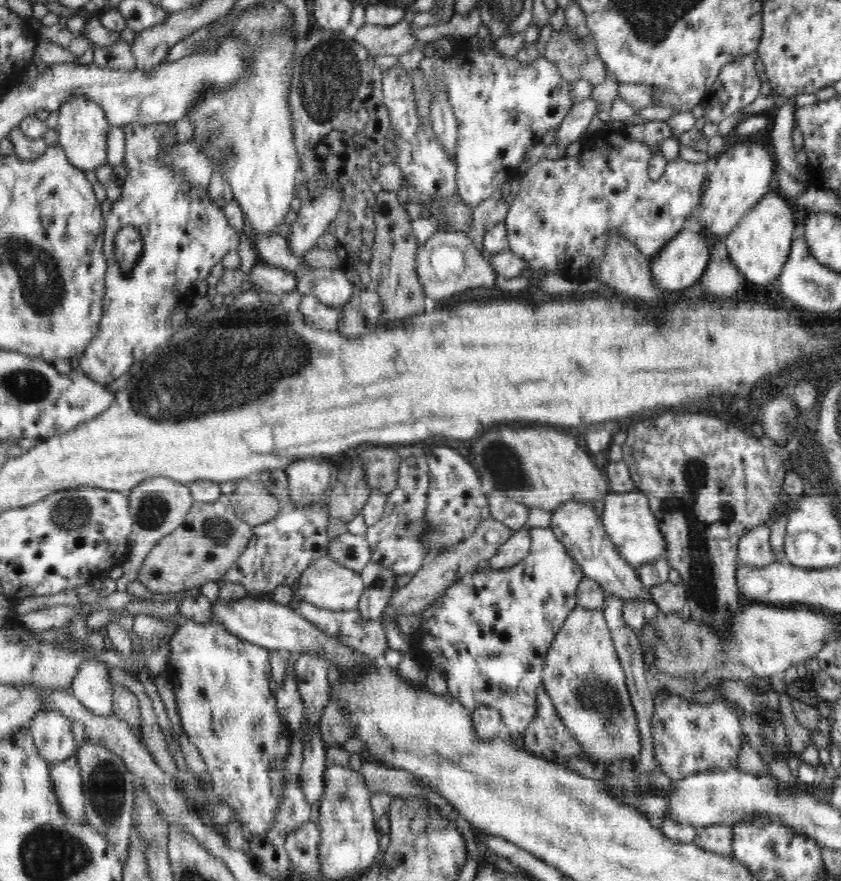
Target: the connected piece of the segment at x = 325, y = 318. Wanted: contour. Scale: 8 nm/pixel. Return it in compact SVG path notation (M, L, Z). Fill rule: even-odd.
M305 294L300 302L297 314L312 328L323 331L336 331L340 324L342 308L324 305L314 295Z

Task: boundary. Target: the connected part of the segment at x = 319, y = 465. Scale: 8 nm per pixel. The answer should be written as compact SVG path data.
M316 457L295 460L285 468L290 489L288 497L296 508L318 501L327 502L326 492L335 468L328 460Z

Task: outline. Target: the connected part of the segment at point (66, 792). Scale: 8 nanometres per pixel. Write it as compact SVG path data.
M76 754L51 765L54 792L56 797L58 797L58 803L60 803L62 811L72 821L86 823L83 782L80 775L80 765L78 765Z

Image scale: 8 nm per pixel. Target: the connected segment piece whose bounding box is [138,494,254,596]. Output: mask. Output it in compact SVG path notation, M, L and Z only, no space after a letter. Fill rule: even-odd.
M222 494L214 502L194 502L183 524L163 536L146 555L138 581L158 596L178 596L187 590L201 589L206 583L218 582L226 575L252 536L250 524L234 514L229 495Z

